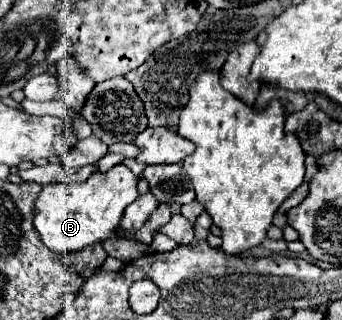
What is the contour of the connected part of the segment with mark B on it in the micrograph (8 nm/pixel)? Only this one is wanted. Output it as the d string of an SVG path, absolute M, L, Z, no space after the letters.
M115 165L107 173L93 173L85 183L49 183L35 203L35 229L41 241L59 253L71 253L85 249L87 245L101 243L115 237L115 229L123 217L123 211L139 197L137 177L129 167Z

